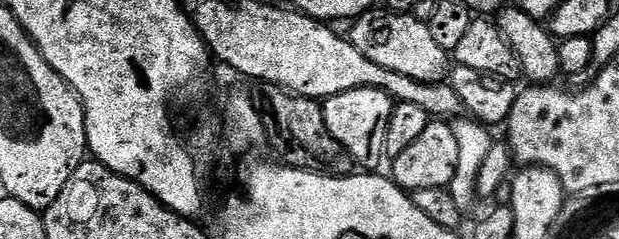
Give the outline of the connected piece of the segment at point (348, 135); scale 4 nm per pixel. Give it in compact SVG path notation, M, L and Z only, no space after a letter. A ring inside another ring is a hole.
M359 88L351 92L339 92L339 96L324 99L327 128L343 148L352 156L354 163L366 171L373 172L385 158L387 124L395 105L390 94L375 88Z

